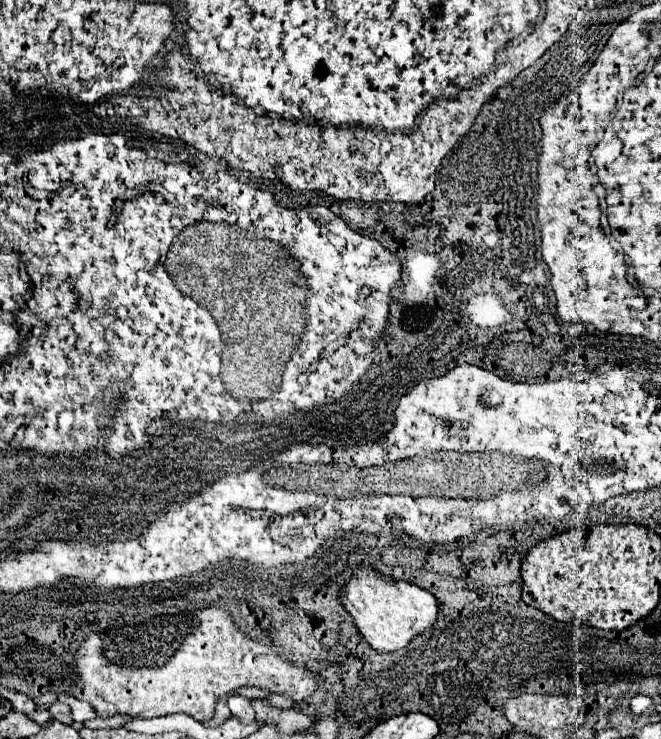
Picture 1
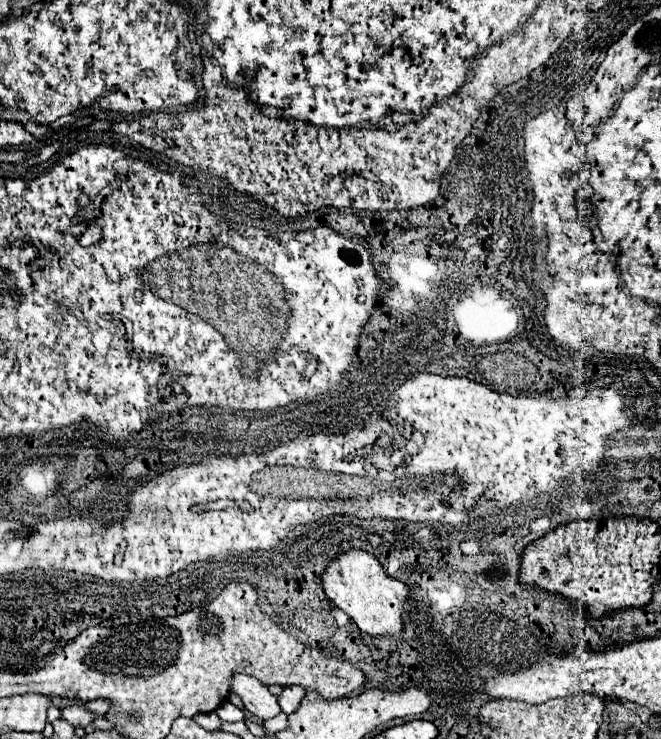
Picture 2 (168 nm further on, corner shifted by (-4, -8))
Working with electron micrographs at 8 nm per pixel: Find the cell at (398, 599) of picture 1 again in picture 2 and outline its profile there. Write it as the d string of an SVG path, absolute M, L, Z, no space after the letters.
M350 550L332 560L322 572L324 592L332 600L332 604L344 610L352 622L360 628L360 632L368 636L384 636L394 638L404 632L404 606L410 600L410 588L400 580L386 576L382 564L368 552Z

